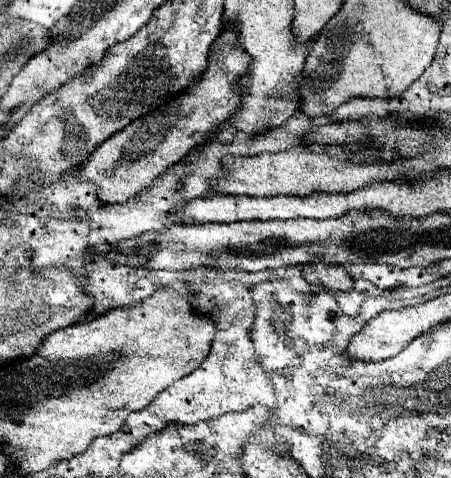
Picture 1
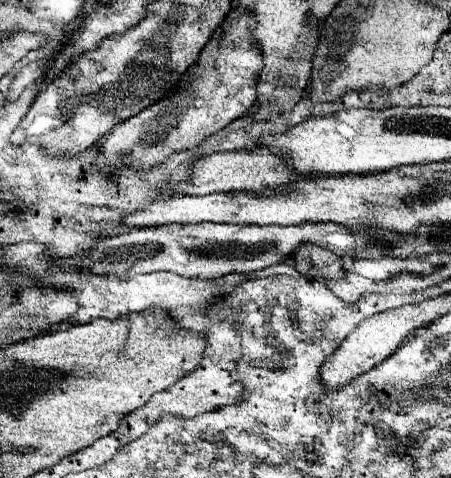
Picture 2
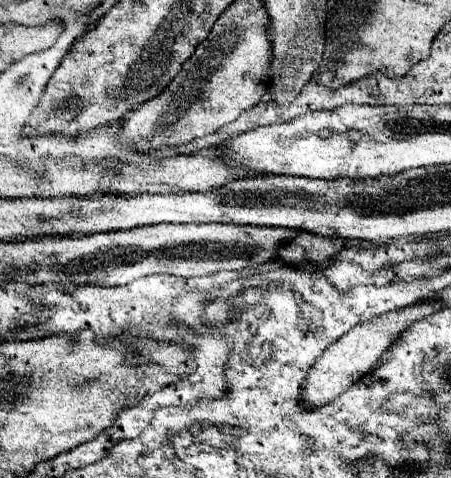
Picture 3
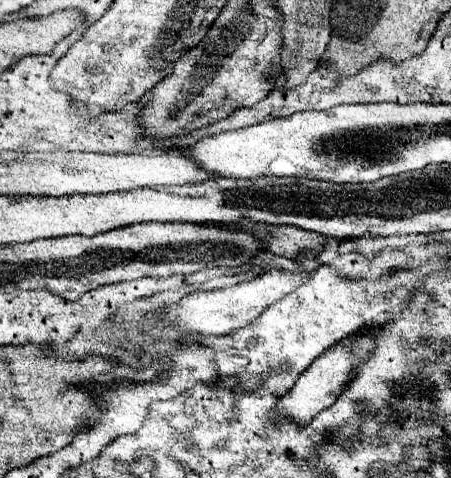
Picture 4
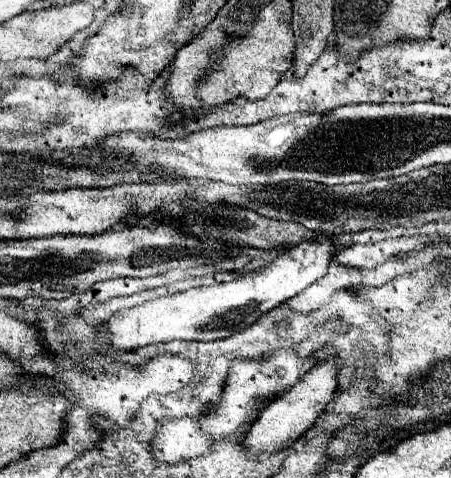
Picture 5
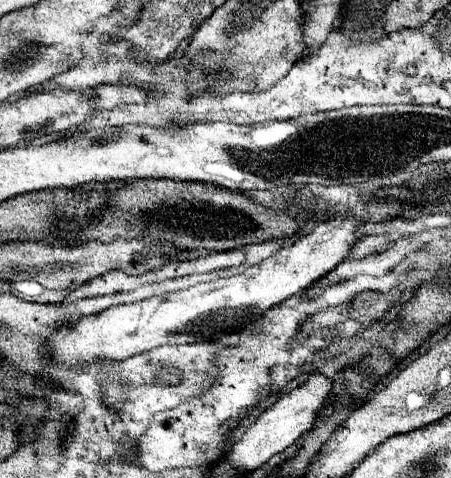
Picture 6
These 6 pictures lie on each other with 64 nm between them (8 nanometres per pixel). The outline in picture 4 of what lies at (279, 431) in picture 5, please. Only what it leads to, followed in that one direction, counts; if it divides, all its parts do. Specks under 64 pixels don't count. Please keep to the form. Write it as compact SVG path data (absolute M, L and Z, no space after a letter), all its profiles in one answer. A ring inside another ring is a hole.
M354 334L354 336L346 336L346 338L338 340L334 346L324 350L300 374L292 392L288 396L284 396L284 400L280 402L280 412L284 412L284 416L292 416L294 420L300 420L300 424L308 424L308 420L312 420L314 414L318 414L320 410L324 410L336 402L336 398L342 394L342 390L354 378L356 368L360 364L364 364L366 360L370 360L374 350L376 350L376 340L368 334Z

